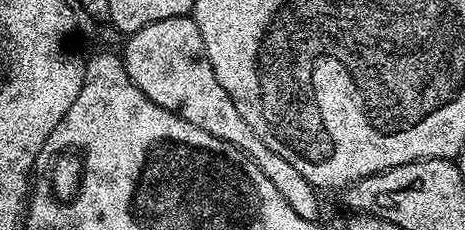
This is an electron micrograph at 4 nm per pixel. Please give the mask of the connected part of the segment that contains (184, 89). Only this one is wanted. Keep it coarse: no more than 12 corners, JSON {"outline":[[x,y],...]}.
{"outline":[[193,17],[131,33],[124,68],[152,102],[242,149],[298,214],[315,185],[222,88]]}

